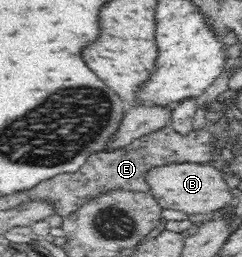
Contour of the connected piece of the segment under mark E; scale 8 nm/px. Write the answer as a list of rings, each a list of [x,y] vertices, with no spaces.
[[[171,126],[167,128],[161,128],[157,132],[151,132],[134,140],[131,144],[124,146],[122,149],[115,149],[109,153],[95,154],[94,157],[87,160],[86,165],[83,165],[81,169],[75,173],[59,174],[58,177],[51,178],[49,181],[42,182],[41,185],[35,186],[34,189],[25,190],[25,194],[30,200],[49,199],[55,203],[55,213],[61,217],[65,217],[72,212],[75,212],[83,204],[91,202],[93,198],[101,196],[101,194],[107,194],[107,192],[113,192],[113,190],[129,190],[131,192],[150,192],[149,183],[147,183],[147,174],[149,170],[157,168],[159,166],[171,166],[173,164],[183,164],[187,162],[193,163],[207,163],[213,162],[217,158],[217,150],[219,146],[217,142],[221,142],[221,137],[226,135],[225,132],[213,134],[207,129],[193,130],[191,134],[187,136],[181,136],[177,134]]]

